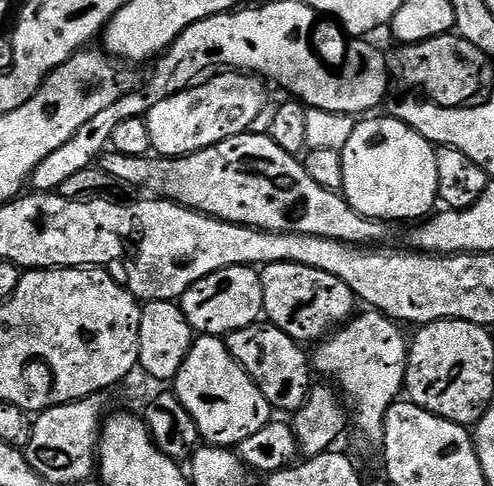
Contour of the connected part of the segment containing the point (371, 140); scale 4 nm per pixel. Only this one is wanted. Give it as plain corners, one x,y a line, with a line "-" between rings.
375,117
358,122
353,137
343,146
343,198
357,213
370,219
422,220
430,216
439,197
436,148
399,119
371,118

